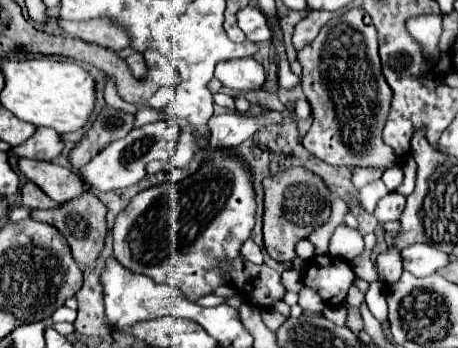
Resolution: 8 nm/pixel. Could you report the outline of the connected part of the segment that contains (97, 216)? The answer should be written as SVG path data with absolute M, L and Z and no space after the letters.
M84 192L80 198L74 198L74 200L62 204L60 208L54 208L54 210L30 210L34 220L42 220L46 224L52 224L64 234L64 238L68 240L68 246L72 250L72 258L82 268L92 266L98 260L100 252L104 250L104 238L108 232L106 230L106 212L108 212L108 208L92 192Z

